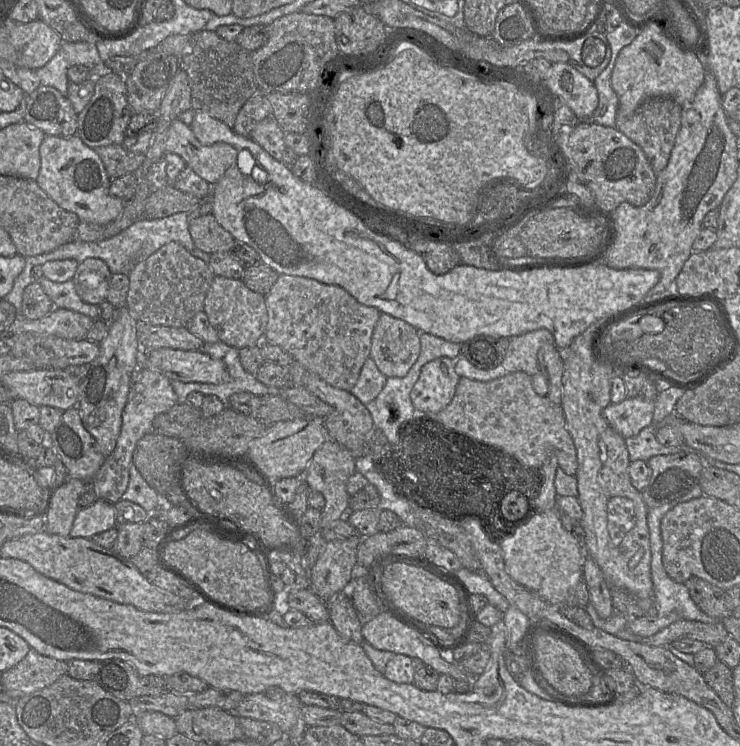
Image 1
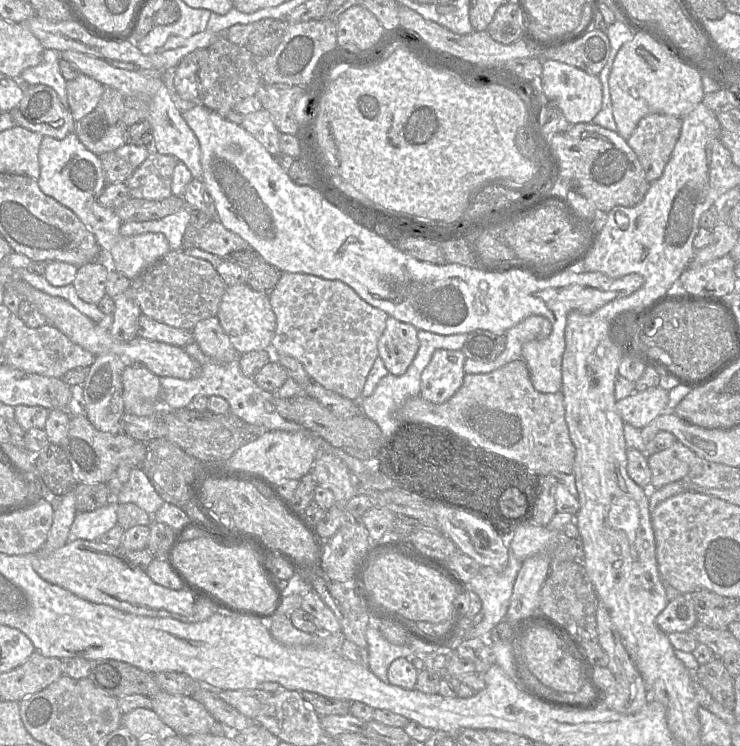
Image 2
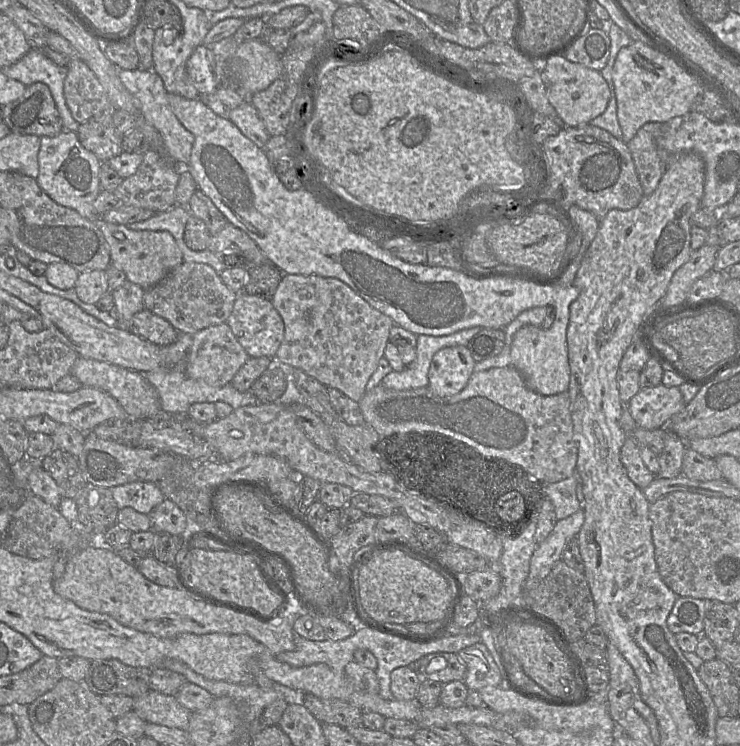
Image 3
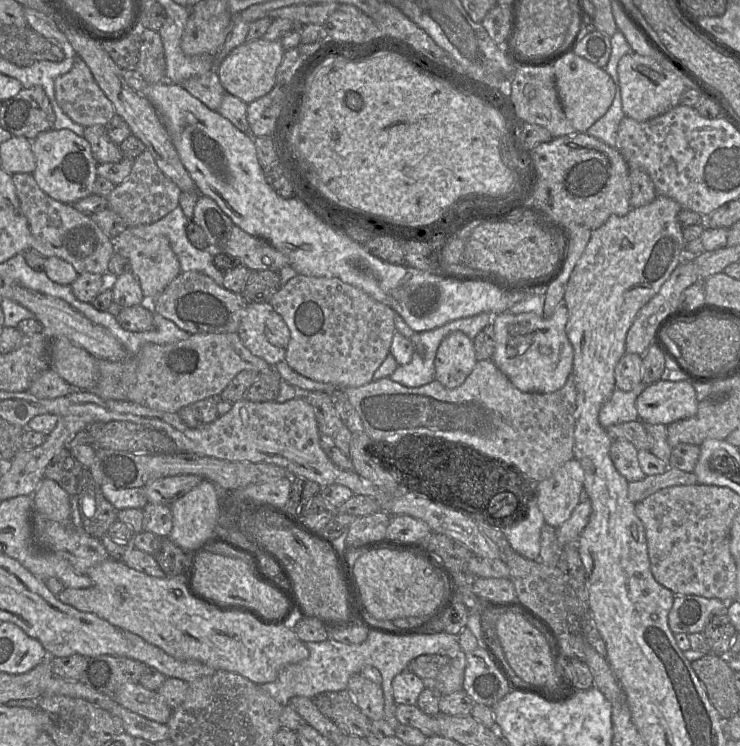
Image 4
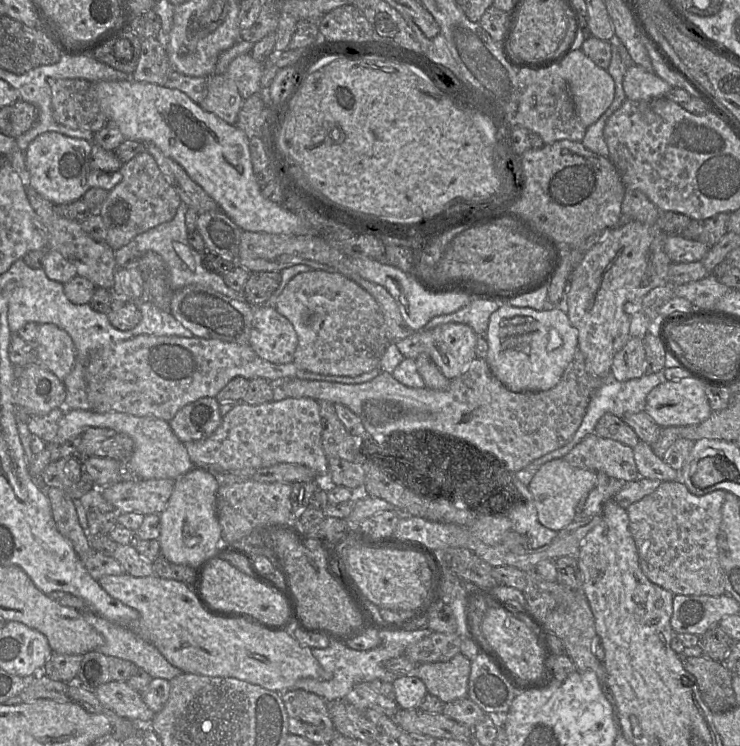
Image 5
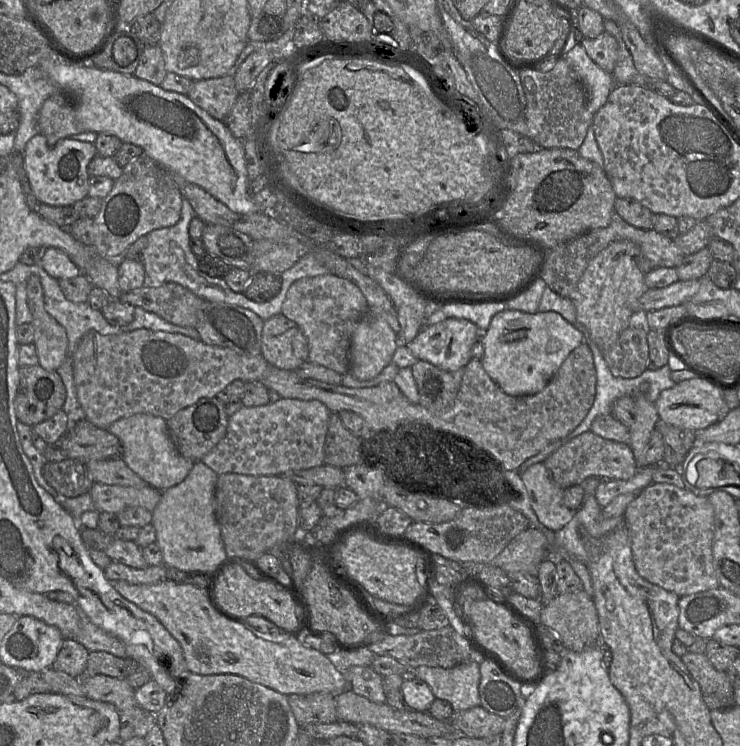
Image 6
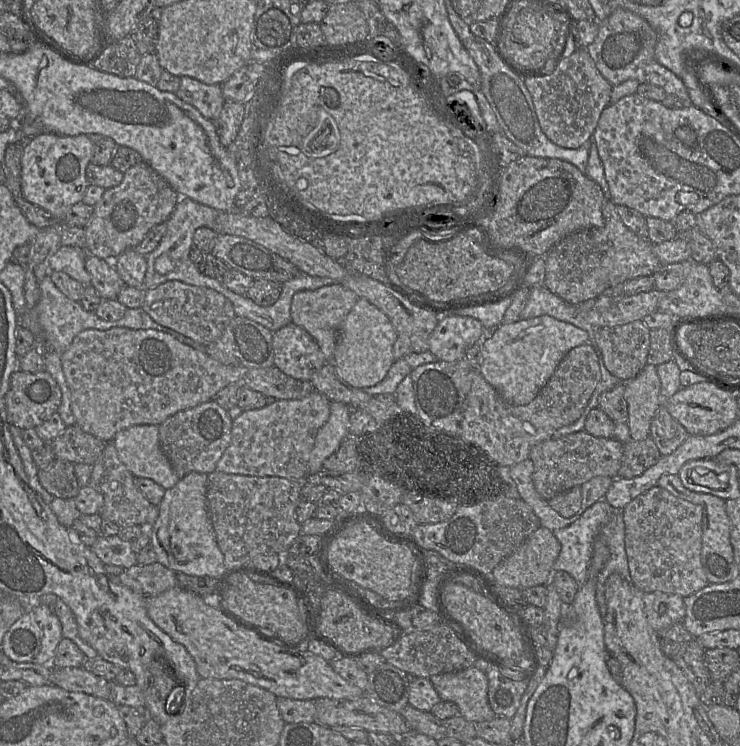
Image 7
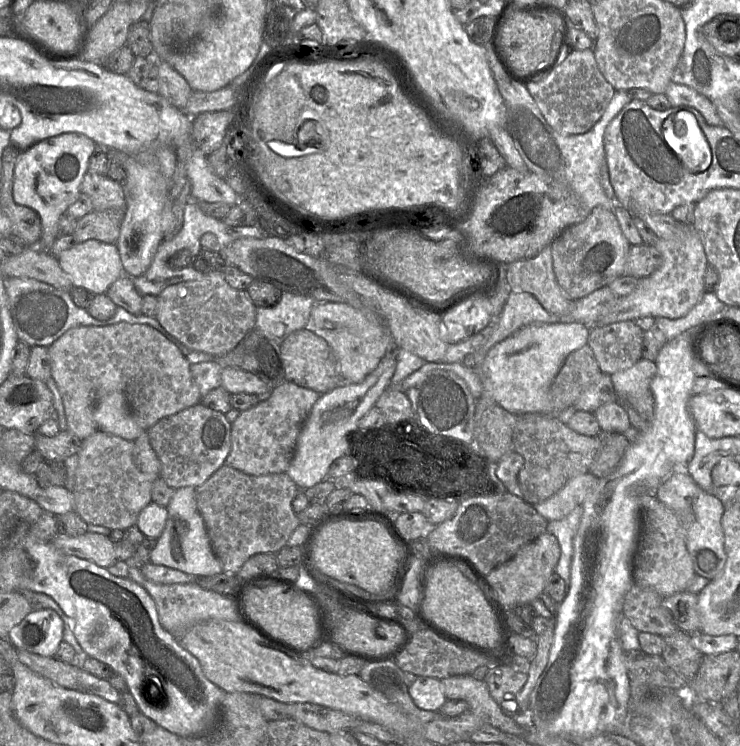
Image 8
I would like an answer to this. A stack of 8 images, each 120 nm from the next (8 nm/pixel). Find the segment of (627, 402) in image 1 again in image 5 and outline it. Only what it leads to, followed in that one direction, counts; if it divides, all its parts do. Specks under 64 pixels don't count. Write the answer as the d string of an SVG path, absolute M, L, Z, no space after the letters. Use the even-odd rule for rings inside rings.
M691 376L666 381L652 389L645 412L660 428L697 425L712 414L706 385Z

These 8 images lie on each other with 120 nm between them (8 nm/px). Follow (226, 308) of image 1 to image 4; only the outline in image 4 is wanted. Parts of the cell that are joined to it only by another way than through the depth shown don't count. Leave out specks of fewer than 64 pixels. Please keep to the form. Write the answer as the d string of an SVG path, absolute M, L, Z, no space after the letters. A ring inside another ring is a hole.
M269 302L247 304L237 333L244 346L269 365L284 361L290 331Z

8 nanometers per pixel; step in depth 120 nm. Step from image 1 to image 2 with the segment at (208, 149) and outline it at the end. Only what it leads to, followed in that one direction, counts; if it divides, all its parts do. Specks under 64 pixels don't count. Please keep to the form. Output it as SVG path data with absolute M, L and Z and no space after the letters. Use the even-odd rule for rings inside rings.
M74 50L61 51L61 58L73 63L80 73L101 83L104 87L118 90L123 96L132 96L144 100L149 105L146 120L152 127L152 150L163 155L172 155L183 162L195 179L202 179L201 150L197 137L187 125L182 114L177 110L168 89L161 78L148 75L151 70L134 70L116 68L108 60L94 57Z

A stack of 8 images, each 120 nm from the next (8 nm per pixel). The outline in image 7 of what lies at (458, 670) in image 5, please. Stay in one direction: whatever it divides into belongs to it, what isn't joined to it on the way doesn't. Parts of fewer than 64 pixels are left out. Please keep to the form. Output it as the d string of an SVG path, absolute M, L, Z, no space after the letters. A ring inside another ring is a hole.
M471 666L456 672L432 675L429 679L441 700L454 702L459 708L459 715L466 720L479 723L490 721L497 716L489 703L486 672L481 669Z

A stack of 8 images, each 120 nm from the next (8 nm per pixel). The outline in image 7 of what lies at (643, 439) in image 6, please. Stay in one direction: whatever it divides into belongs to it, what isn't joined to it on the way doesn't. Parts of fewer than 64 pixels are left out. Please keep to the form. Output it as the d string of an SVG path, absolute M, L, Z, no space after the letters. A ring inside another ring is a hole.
M646 364L643 370L625 384L628 423L615 423L613 438L626 443L650 436L651 421L663 403L661 382L656 366Z

